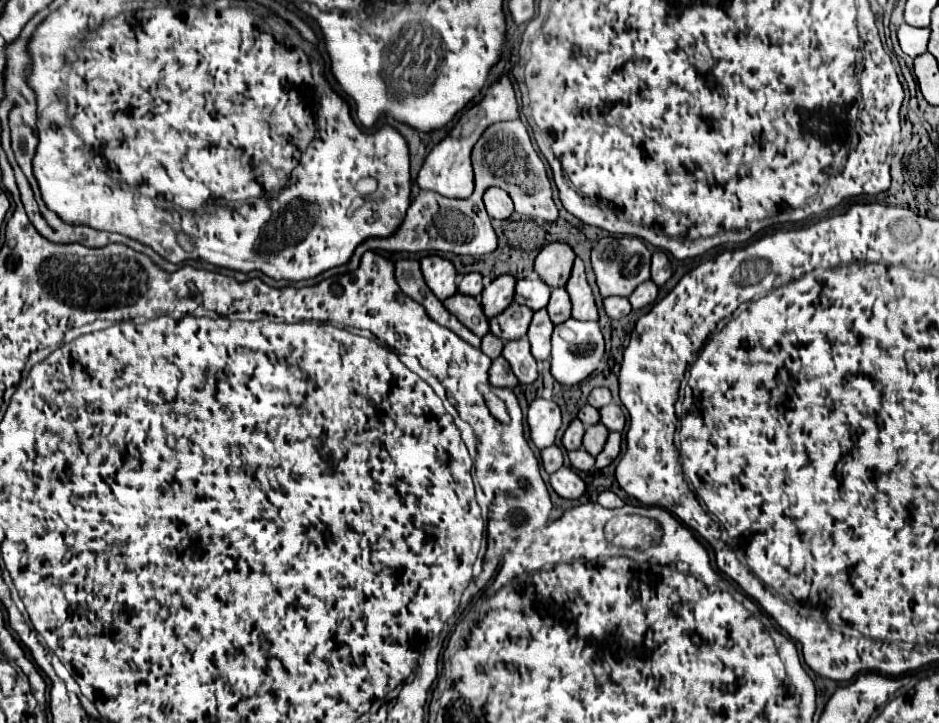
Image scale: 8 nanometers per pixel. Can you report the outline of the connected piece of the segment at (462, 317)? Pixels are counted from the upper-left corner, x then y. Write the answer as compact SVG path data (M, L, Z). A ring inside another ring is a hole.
M453 294L451 298L443 300L443 306L457 316L457 320L467 326L473 334L477 334L479 338L483 338L489 332L489 320L485 318L481 304L477 302L477 298L473 296L465 296L465 294Z

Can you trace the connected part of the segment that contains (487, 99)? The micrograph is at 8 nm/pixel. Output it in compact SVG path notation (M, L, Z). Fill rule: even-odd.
M501 76L481 98L481 102L473 104L467 112L461 114L461 118L455 122L455 126L447 132L447 136L433 146L433 150L427 154L415 184L421 190L431 190L441 196L449 198L469 198L473 192L473 166L471 166L471 148L483 134L483 130L495 122L501 120L513 120L519 118L519 104L515 100L513 84L507 76Z

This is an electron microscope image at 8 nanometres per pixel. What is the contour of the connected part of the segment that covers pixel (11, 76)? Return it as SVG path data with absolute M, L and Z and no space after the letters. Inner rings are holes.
M23 28L19 38L5 46L7 66L5 66L5 74L3 74L5 80L11 80L11 86L19 86L23 100L27 100L27 102L35 102L33 90L25 82L25 70L27 70L27 50L25 48L27 48L27 40L31 38L31 34L33 34L31 30L27 32Z

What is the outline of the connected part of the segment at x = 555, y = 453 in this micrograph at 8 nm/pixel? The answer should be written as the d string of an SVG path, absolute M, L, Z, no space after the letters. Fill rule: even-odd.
M549 446L549 448L541 450L541 462L543 462L543 468L547 470L547 474L553 474L563 466L563 454L557 446Z

